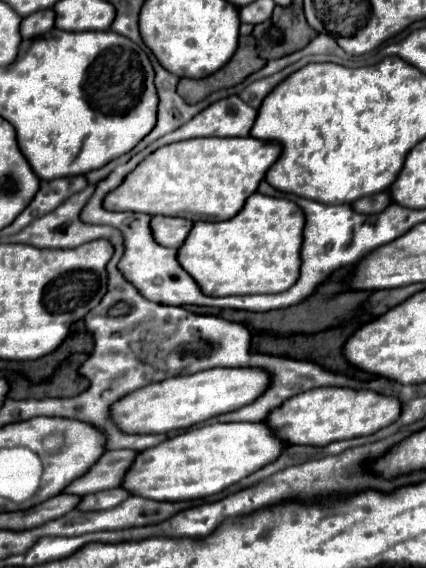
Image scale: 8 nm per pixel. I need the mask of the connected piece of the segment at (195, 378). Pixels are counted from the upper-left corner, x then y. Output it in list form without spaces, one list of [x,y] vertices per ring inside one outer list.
[[[214,368],[190,376],[174,376],[156,384],[148,384],[116,400],[110,408],[114,424],[128,434],[166,434],[190,428],[212,416],[238,410],[256,400],[268,386],[268,372],[260,368]]]

